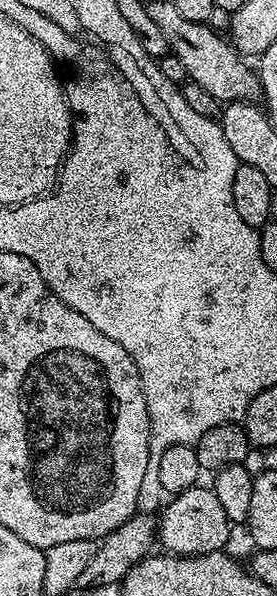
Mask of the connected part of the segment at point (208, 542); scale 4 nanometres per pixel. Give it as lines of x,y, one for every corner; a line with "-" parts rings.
202,484
194,485
174,494
163,509
163,518
157,521
157,541
164,545
168,554
177,557
194,557
197,553
218,553
226,550
227,540
231,537
233,523
225,515
214,488
203,489

